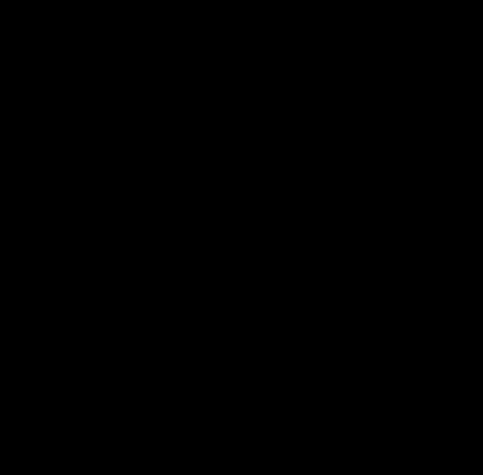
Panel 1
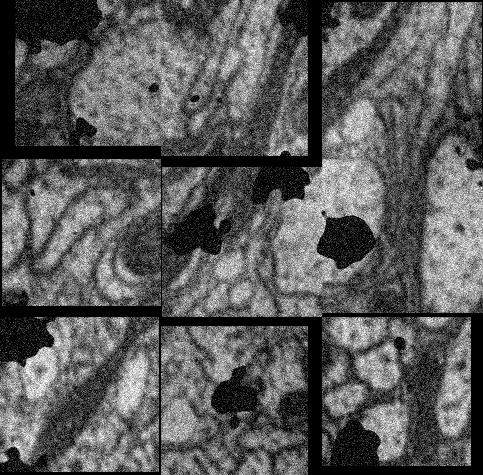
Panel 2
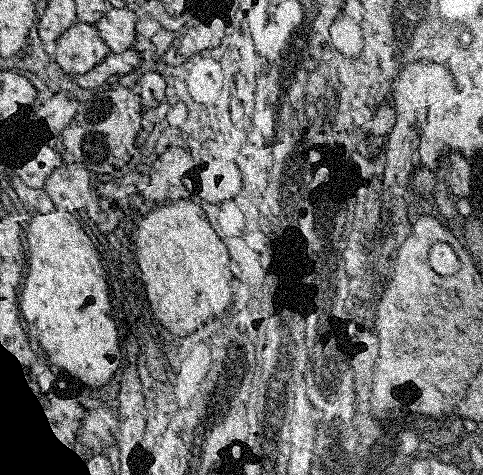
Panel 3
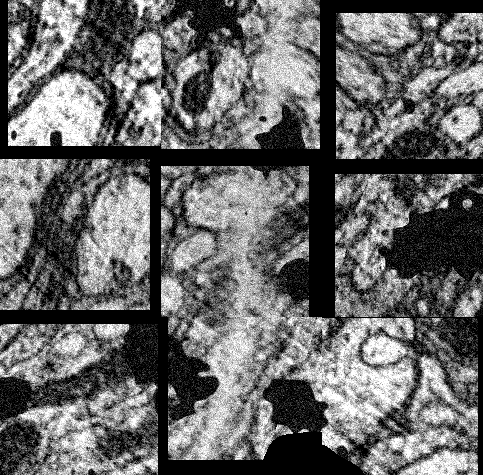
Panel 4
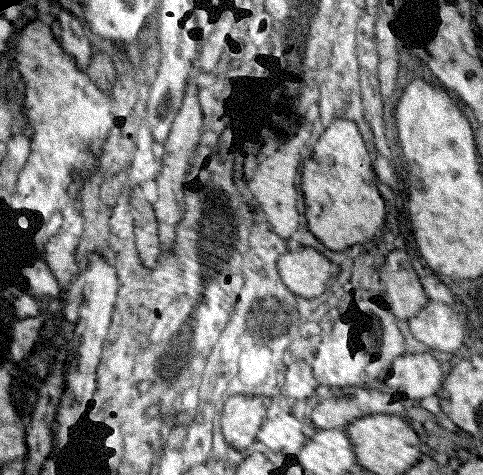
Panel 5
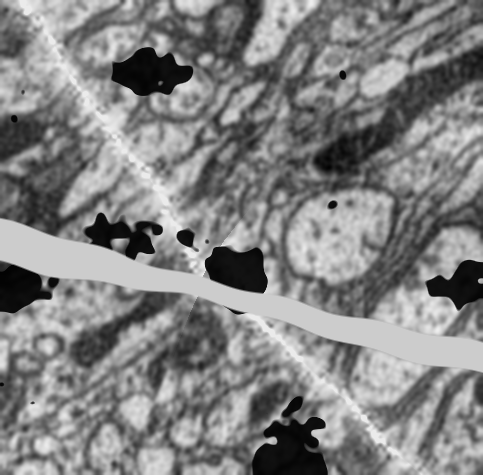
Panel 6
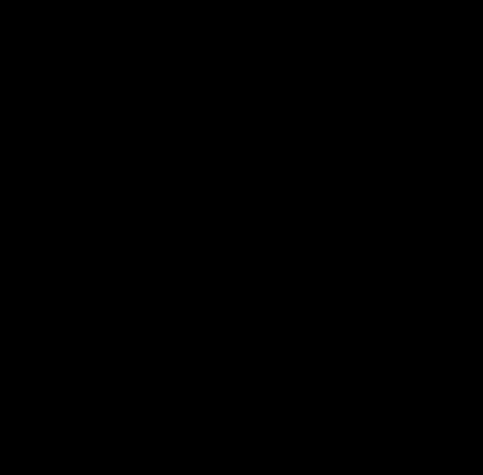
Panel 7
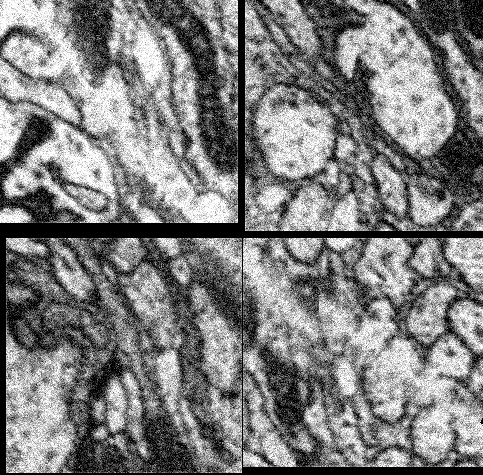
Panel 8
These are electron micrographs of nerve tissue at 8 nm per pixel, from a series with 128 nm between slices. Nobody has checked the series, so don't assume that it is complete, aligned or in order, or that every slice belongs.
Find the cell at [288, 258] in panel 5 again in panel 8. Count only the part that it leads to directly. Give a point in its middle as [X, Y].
[307, 220]

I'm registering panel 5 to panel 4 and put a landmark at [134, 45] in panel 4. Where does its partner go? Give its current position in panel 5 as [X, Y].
[461, 329]

